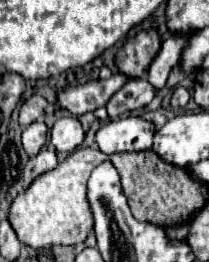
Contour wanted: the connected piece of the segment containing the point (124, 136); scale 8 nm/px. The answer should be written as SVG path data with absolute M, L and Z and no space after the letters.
M128 116L106 122L96 134L96 144L104 154L114 154L124 150L138 152L152 148L152 136L154 136L152 122L138 116Z

